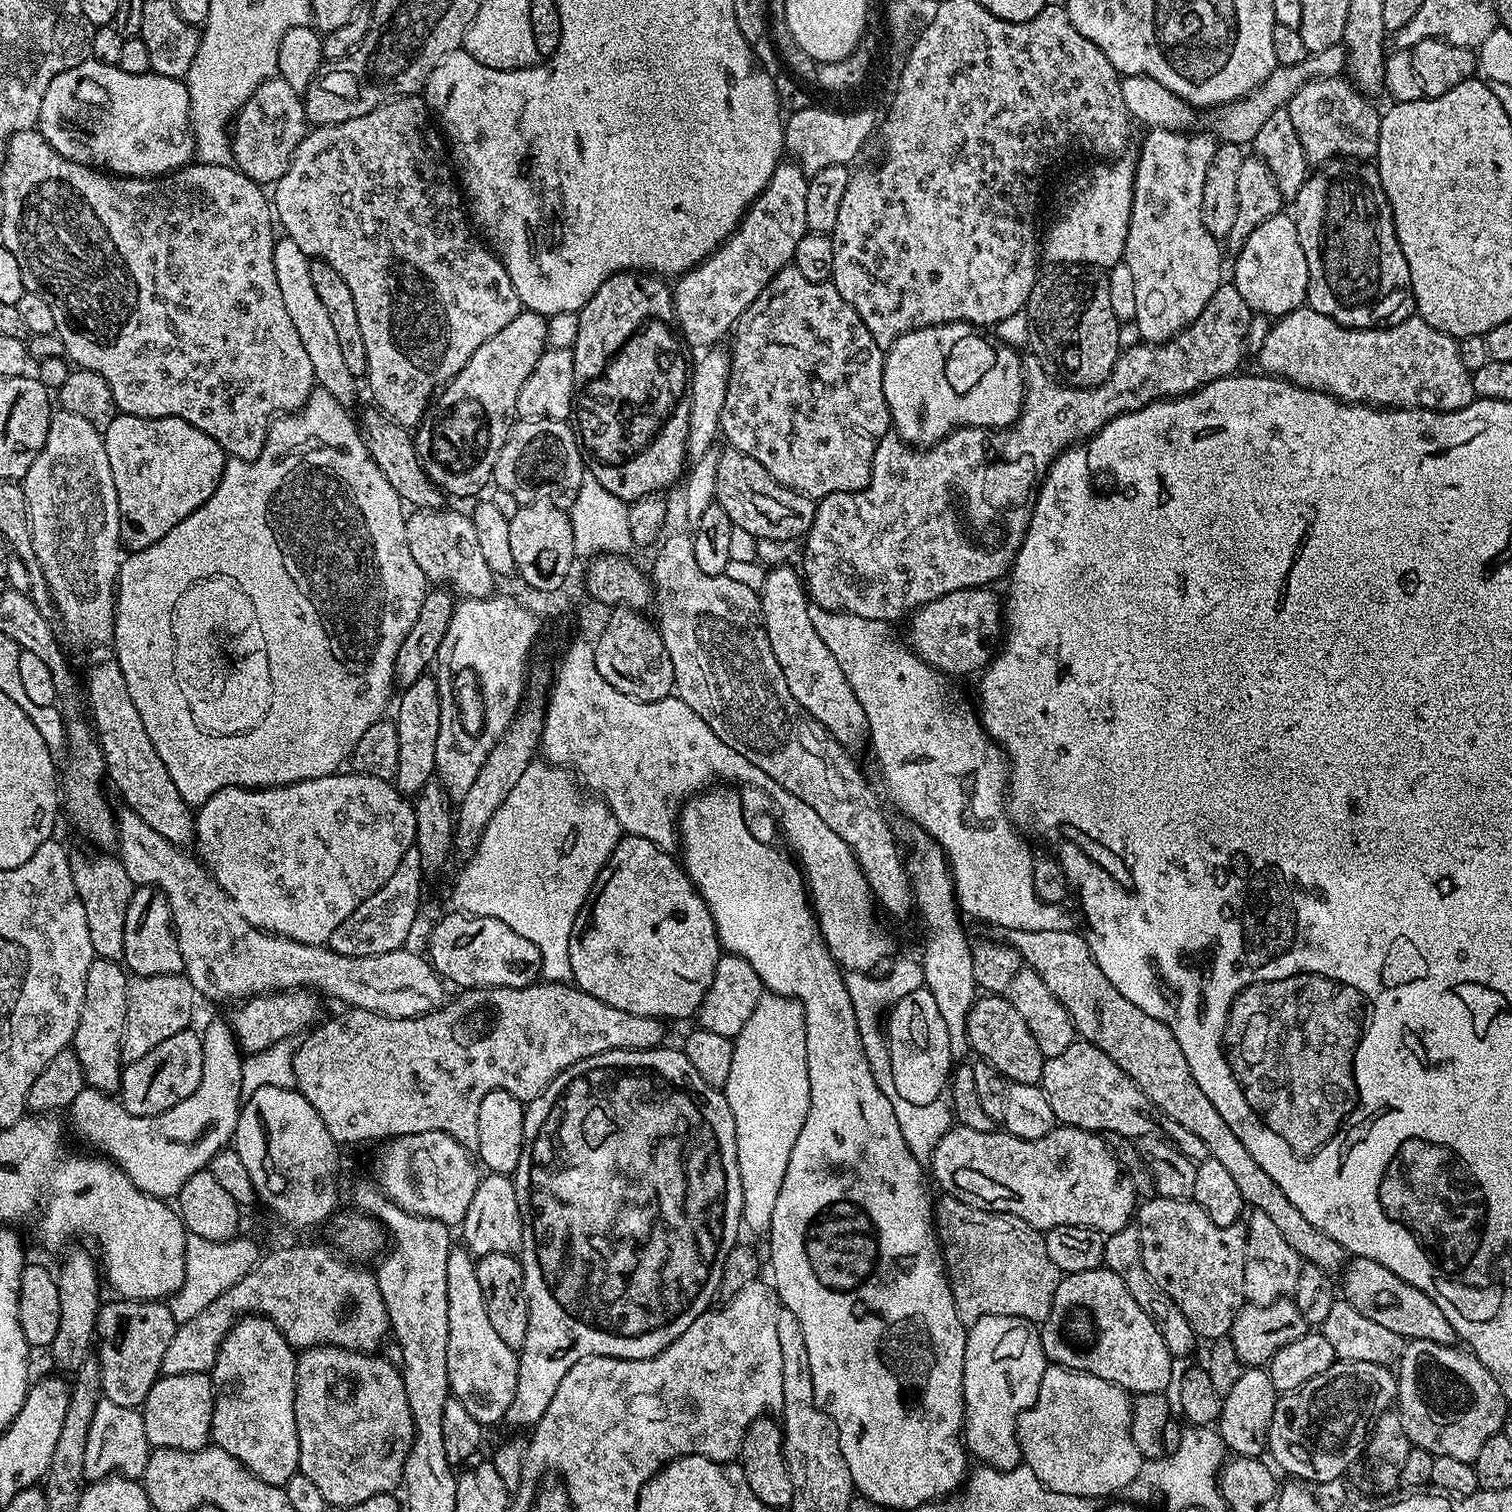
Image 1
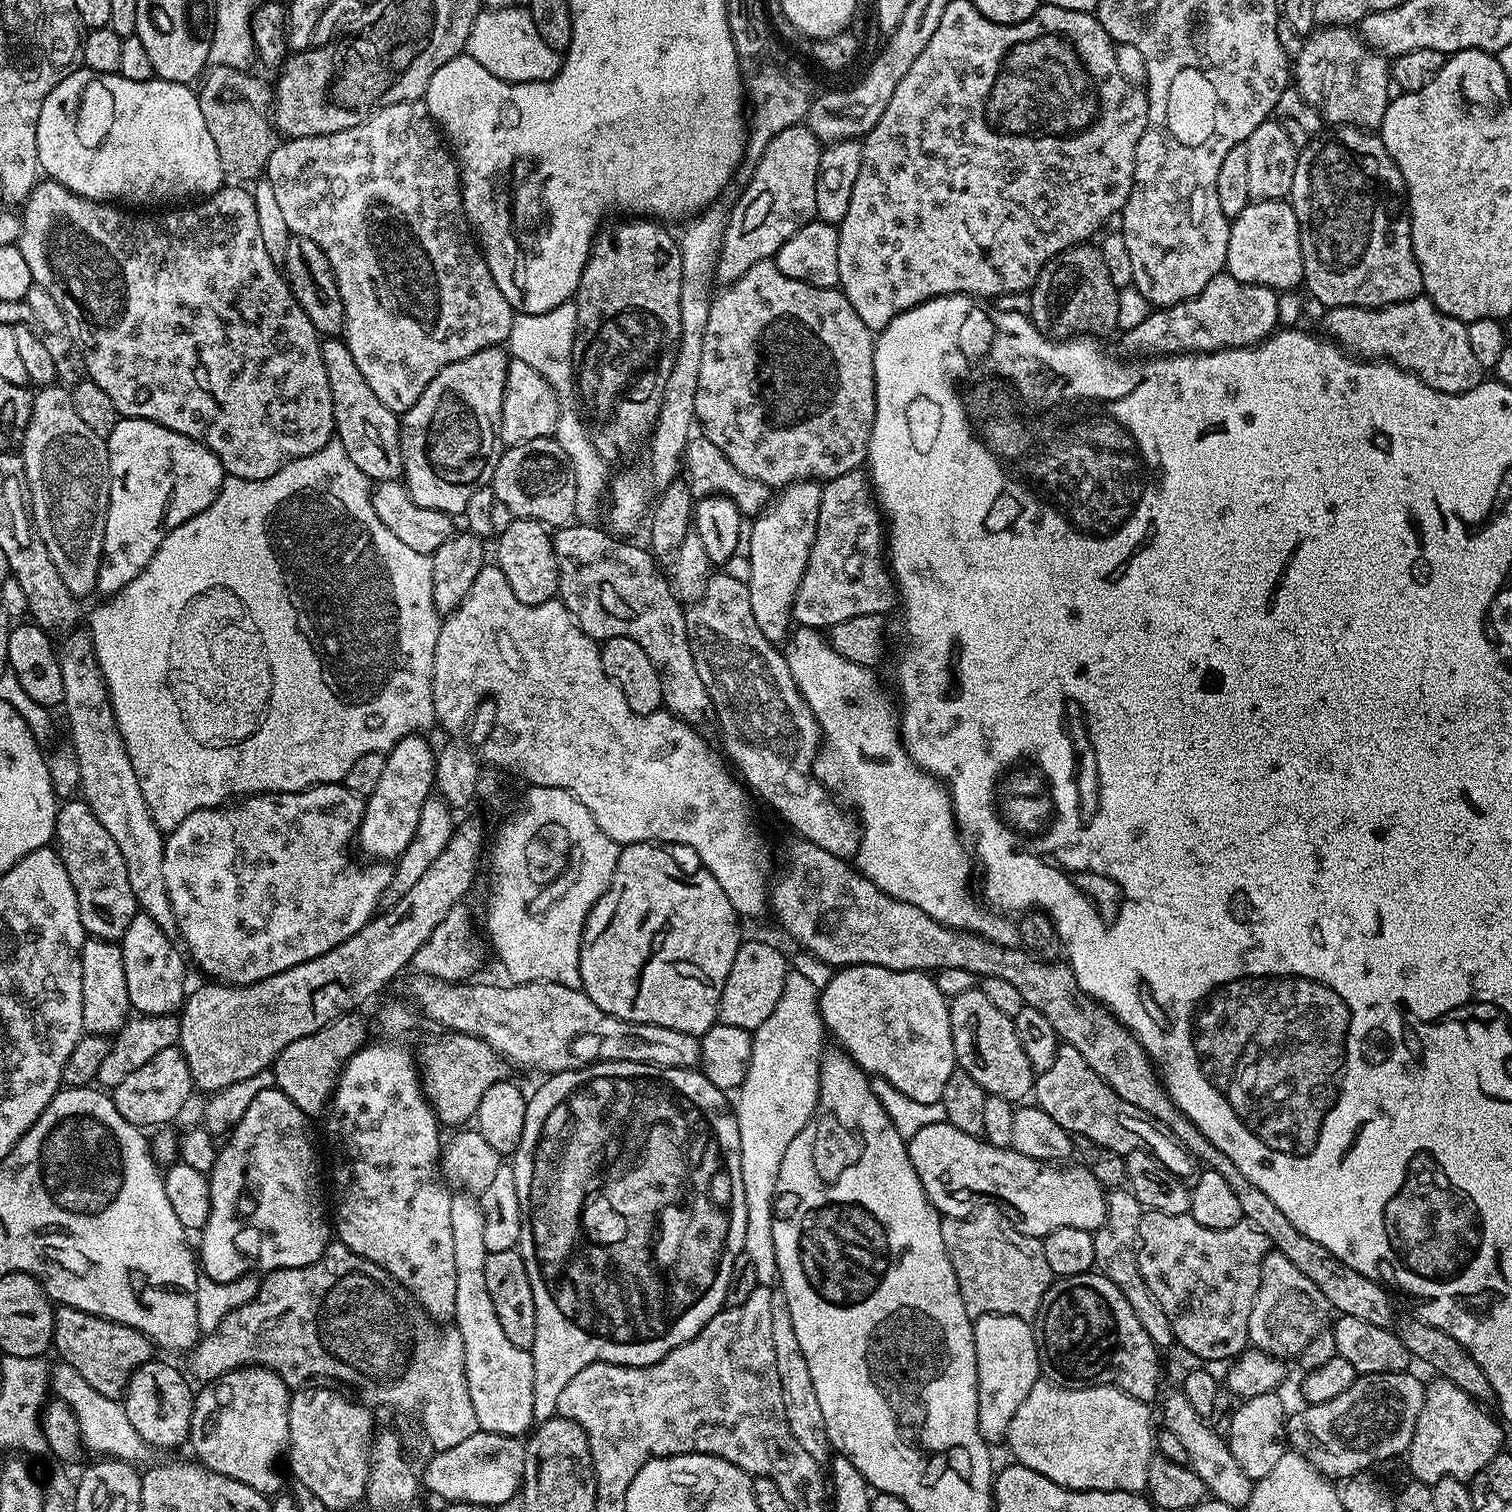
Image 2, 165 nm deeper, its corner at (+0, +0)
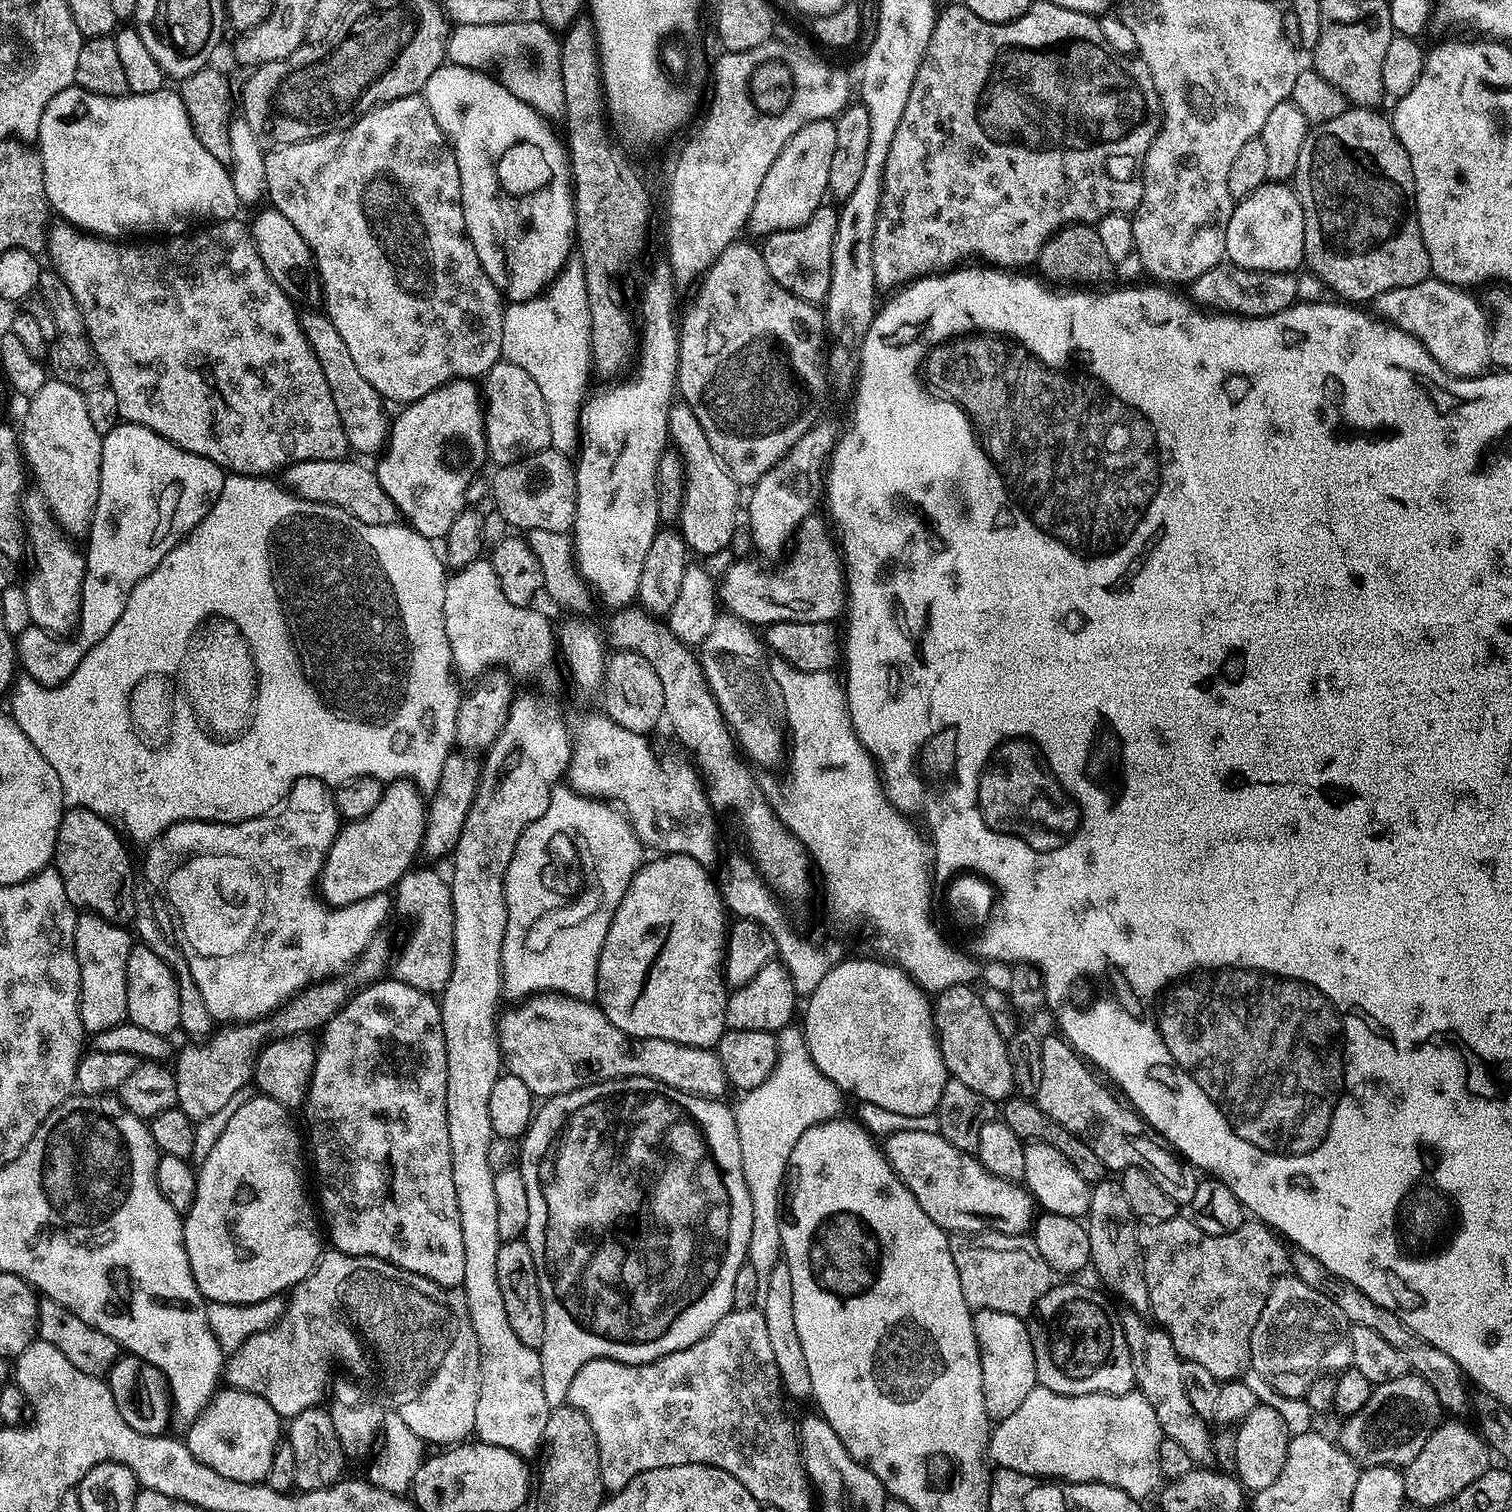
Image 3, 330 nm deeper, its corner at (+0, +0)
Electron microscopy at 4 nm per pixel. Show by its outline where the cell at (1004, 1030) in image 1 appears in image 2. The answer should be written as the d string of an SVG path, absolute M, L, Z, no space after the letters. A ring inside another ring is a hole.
M972 986L956 997L951 997L948 1013L950 1030L954 1038L954 1054L959 1071L970 1074L978 1086L982 1086L990 1096L1003 1100L1020 1102L1024 1095L1034 1088L1034 1073L1022 1042L1018 1042L1016 1021L1011 1016L1002 1014L986 999L979 987Z

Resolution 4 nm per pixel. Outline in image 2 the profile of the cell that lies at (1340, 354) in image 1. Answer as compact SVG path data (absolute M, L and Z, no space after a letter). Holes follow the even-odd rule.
M1423 294L1406 302L1387 304L1384 308L1338 306L1323 314L1323 331L1349 353L1397 364L1422 378L1434 390L1459 394L1469 392L1482 382L1482 369L1470 346L1468 325L1444 314Z

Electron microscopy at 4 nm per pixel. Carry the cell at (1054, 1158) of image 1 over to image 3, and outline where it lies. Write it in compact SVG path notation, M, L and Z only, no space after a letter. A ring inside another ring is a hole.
M896 1132L883 1141L882 1151L900 1181L918 1198L918 1206L949 1234L990 1231L1019 1236L1034 1223L1034 1201L1027 1187L989 1175L973 1153L950 1146L939 1132Z

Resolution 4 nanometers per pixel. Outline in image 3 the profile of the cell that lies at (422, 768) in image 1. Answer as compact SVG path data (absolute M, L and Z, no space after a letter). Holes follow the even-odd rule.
M409 780L389 783L382 802L366 818L345 823L334 838L320 871L319 899L329 908L341 908L395 889L396 883L417 863L416 855L421 855L425 819L426 800L420 789Z

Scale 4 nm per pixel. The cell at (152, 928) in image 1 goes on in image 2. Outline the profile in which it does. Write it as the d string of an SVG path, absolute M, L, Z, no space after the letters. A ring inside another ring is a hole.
M138 914L130 922L123 940L119 941L122 950L122 966L126 970L126 990L128 1002L133 1013L142 1016L170 1016L183 1005L186 999L184 988L184 960L175 948L173 937L167 936L154 922L154 918Z

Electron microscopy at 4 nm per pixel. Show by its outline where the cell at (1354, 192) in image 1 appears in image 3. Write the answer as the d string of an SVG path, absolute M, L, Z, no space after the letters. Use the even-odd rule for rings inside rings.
M1350 106L1338 118L1330 118L1330 122L1315 125L1309 131L1306 142L1302 142L1302 151L1298 154L1298 166L1294 177L1296 197L1300 200L1302 214L1304 215L1304 264L1307 271L1318 274L1328 287L1329 293L1337 292L1339 299L1344 302L1364 302L1360 300L1375 301L1378 294L1386 294L1386 290L1398 290L1402 286L1414 286L1418 282L1432 276L1430 254L1426 254L1426 246L1422 242L1420 223L1416 217L1416 187L1410 166L1410 154L1396 137L1392 128L1392 121L1376 108L1358 108Z

